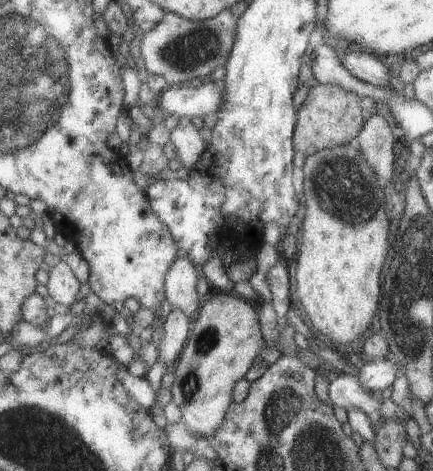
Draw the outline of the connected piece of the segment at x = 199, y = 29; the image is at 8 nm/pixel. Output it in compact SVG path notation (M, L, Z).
M230 9L206 21L190 21L178 14L166 13L158 25L144 33L141 56L145 68L164 78L167 86L190 84L194 78L204 78L226 64L234 45L236 24L237 17Z

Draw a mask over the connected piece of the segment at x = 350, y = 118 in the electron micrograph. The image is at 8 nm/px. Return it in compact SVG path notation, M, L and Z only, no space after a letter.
M314 84L296 112L297 120L293 136L295 150L308 157L331 146L351 144L353 138L356 138L364 128L361 101L358 94L341 86Z

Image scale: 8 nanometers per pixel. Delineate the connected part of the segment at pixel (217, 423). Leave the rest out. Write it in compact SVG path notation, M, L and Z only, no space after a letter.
M222 291L220 294L205 296L198 316L192 319L192 330L184 351L173 367L175 380L170 388L173 402L180 408L182 422L192 435L208 439L224 423L233 402L234 386L246 377L250 366L260 356L263 348L264 341L258 319L258 304L234 291Z

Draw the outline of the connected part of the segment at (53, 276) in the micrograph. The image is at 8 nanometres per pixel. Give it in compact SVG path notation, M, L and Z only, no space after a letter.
M63 260L52 267L49 273L49 280L46 284L49 295L56 301L66 306L71 306L77 302L81 284L76 279L74 272Z

